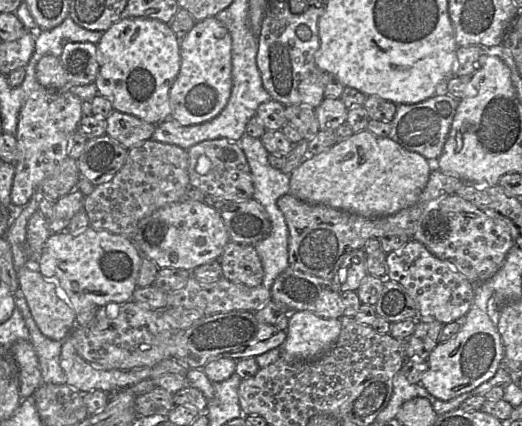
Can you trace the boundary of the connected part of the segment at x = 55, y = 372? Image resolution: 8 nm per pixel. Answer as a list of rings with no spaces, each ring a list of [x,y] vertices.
[[[16,297],[16,307],[21,312],[28,328],[29,340],[36,351],[43,382],[65,384],[66,375],[60,366],[63,341],[51,340],[40,332],[24,297]]]

